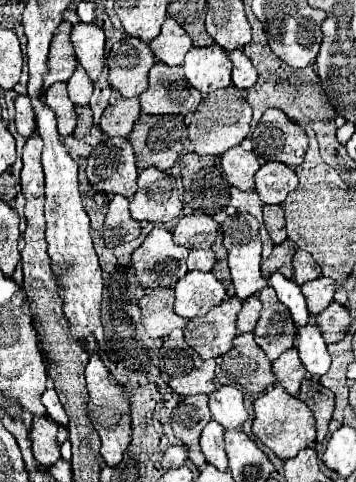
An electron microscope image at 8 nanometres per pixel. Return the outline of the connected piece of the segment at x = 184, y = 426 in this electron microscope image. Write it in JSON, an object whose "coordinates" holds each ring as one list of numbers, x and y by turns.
{"coordinates":[[206,394,182,398,170,414,170,426,174,430,174,436,188,448,188,458,194,466,206,466,206,460,202,460,202,450,198,450,198,434,210,420,212,414,208,410]]}

